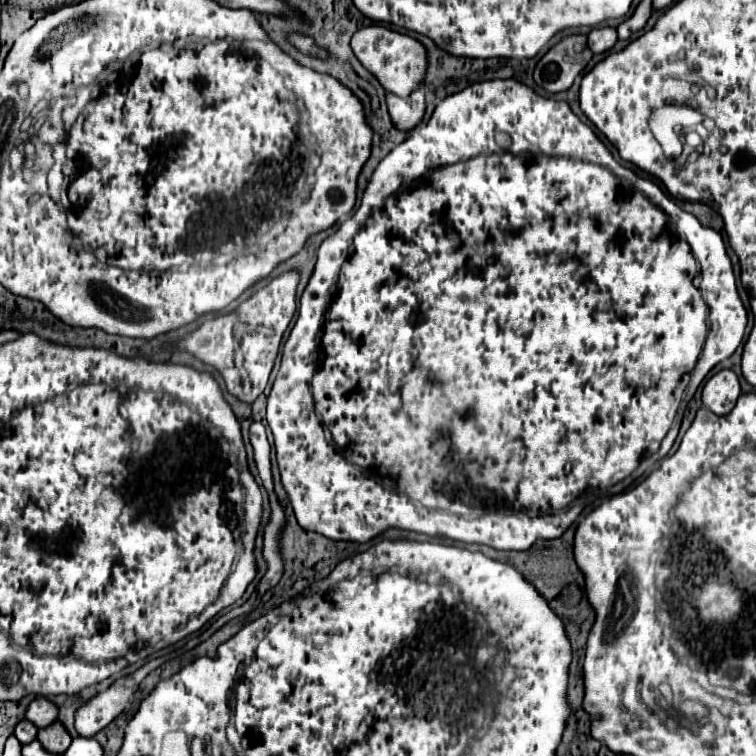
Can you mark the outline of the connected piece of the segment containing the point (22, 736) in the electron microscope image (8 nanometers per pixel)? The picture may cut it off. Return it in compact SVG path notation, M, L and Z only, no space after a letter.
M21 721L17 727L15 727L15 737L25 745L25 743L31 743L35 737L37 737L37 727L31 723L31 721Z

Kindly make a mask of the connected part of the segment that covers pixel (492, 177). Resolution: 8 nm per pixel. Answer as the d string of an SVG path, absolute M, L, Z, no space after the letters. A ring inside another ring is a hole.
M495 79L495 81L481 81L481 83L477 83L477 85L469 85L469 87L467 87L467 89L463 89L463 91L461 91L461 93L455 93L455 95L449 95L449 97L447 97L447 99L443 99L443 101L441 101L441 103L439 103L439 105L437 105L437 107L435 107L435 111L433 111L433 115L431 115L431 119L429 119L429 123L427 123L427 125L425 125L425 127L423 127L423 131L413 131L413 133L411 133L411 135L409 135L409 137L408 137L408 139L406 139L406 140L405 140L405 141L403 141L403 143L401 143L401 145L397 145L397 146L396 146L396 147L395 147L395 148L394 148L394 149L393 149L393 150L392 150L392 151L391 151L391 152L390 152L390 154L388 154L388 155L387 155L387 156L386 156L386 157L385 157L385 158L384 158L384 159L383 159L383 160L382 160L382 161L381 161L381 162L380 162L380 163L379 163L379 164L378 164L378 165L377 165L377 167L376 167L376 169L375 169L375 171L374 171L374 173L373 173L373 177L371 177L371 180L370 180L370 182L369 182L369 184L368 184L368 186L367 186L367 187L366 187L366 189L365 189L365 190L364 190L364 191L363 191L363 193L364 193L364 194L363 194L363 195L362 195L362 197L361 197L361 206L359 206L359 207L358 207L358 208L359 208L359 209L357 209L357 210L356 210L356 211L355 211L355 212L354 212L354 213L353 213L353 217L349 217L349 219L347 219L347 221L345 221L345 223L343 223L343 225L341 225L341 227L339 227L339 229L337 229L337 233L333 233L333 235L331 235L331 237L327 237L327 239L325 239L325 241L323 241L323 243L321 243L321 247L319 247L319 251L317 251L317 263L315 263L315 269L313 269L313 275L311 275L311 279L309 279L309 283L307 283L307 287L305 287L305 291L303 291L303 295L301 295L301 299L299 299L299 317L297 317L297 323L295 323L295 325L293 325L293 331L291 331L291 335L289 335L289 339L287 339L287 343L285 343L285 347L283 347L283 359L281 359L281 369L279 369L279 375L277 375L277 379L275 379L275 383L273 383L273 389L271 389L271 395L269 395L269 399L267 399L267 423L269 423L269 427L271 427L271 431L273 431L273 437L275 437L275 449L277 449L277 461L279 461L279 471L281 471L281 481L283 481L283 487L285 487L285 491L287 491L287 495L289 495L289 499L291 499L291 505L293 505L293 511L295 511L295 517L297 517L297 521L299 521L299 525L301 525L301 527L303 527L303 529L307 529L307 531L315 531L315 533L321 533L321 535L325 535L325 537L329 537L329 539L333 539L333 541L357 541L357 543L367 543L367 541L371 541L371 539L375 539L375 537L377 537L377 535L381 535L381 533L385 533L385 531L387 531L387 529L403 529L403 531L415 531L415 533L423 533L423 535L429 535L429 537L447 537L447 539L453 539L453 541L461 541L461 543L481 543L481 545L487 545L487 547L493 547L493 549L503 549L503 551L507 551L507 549L509 549L509 551L525 551L525 549L529 549L529 547L531 547L531 545L533 545L533 543L535 543L535 541L537 541L537 539L557 539L557 537L561 537L561 535L563 535L563 533L565 533L565 529L567 529L567 527L569 527L569 525L571 525L571 523L573 523L573 521L575 521L575 519L577 519L577 517L579 517L579 515L581 515L581 511L583 511L583 507L585 507L585 501L577 501L577 503L573 503L573 501L575 501L575 499L577 499L577 497L579 497L579 495L581 495L581 493L587 493L587 495L589 495L589 493L595 493L595 491L599 491L599 489L601 489L601 483L617 483L617 484L615 484L615 485L614 485L614 486L612 486L612 487L611 487L611 488L610 488L610 494L611 494L611 495L615 495L615 494L619 494L619 493L622 493L622 492L624 492L624 491L625 491L625 490L627 490L627 489L628 489L628 488L629 488L629 487L630 487L630 484L633 484L633 482L634 482L634 481L635 481L635 480L636 480L636 478L634 478L634 474L633 474L633 475L632 475L632 476L629 476L629 475L631 475L631 473L633 473L633 471L635 471L635 469L637 469L637 465L639 465L639 461L641 461L641 459L643 459L643 457L649 457L649 455L653 455L653 451L657 451L657 447L659 447L659 445L661 445L661 439L663 439L663 437L665 437L665 435L667 435L667 431L671 431L671 429L673 429L673 426L672 426L672 427L671 427L671 423L673 423L673 419L675 419L675 420L674 420L674 423L673 423L673 425L679 425L679 430L680 430L680 426L681 426L681 422L682 422L682 418L683 418L683 415L684 415L684 412L685 412L685 409L686 409L686 407L687 407L687 404L688 404L688 402L689 402L689 401L690 401L690 400L691 400L691 399L692 399L692 398L693 398L693 396L694 396L694 394L695 394L695 392L696 392L696 390L697 390L697 389L698 389L698 387L699 387L699 385L700 385L700 384L701 384L701 383L702 383L702 381L703 381L703 380L704 380L704 378L705 378L705 375L707 375L707 373L709 373L709 371L711 371L711 369L713 369L713 367L715 367L715 365L717 365L717 364L718 364L718 363L720 363L720 362L721 362L721 361L723 361L723 360L725 360L725 359L727 359L727 357L731 357L731 355L733 355L733 353L735 353L735 349L737 349L737 347L739 347L739 343L741 343L741 341L743 341L743 333L745 333L745 327L747 327L747 311L745 311L745 307L743 307L743 303L741 303L741 299L739 299L739 293L737 293L737 285L735 285L735 275L733 275L733 269L731 269L731 261L729 261L729 257L727 257L727 251L725 251L725 243L723 243L723 239L721 239L721 235L719 235L719 233L717 233L717 231L713 231L713 229L707 229L707 227L703 227L703 225L701 225L701 223L699 223L699 221L697 221L697 219L695 219L695 217L693 217L693 215L691 215L691 213L687 213L687 211L683 211L683 209L679 209L679 207L677 207L677 205L675 205L675 203L673 203L673 201L671 201L671 199L669 199L669 197L667 197L667 195L665 195L665 193L663 193L663 191L661 191L661 189L659 189L659 187L657 187L657 185L655 185L655 183L651 183L651 181L647 181L647 179L639 179L639 177L637 177L637 175L633 175L633 173L631 173L631 171L629 171L629 169L625 169L625 167L621 167L621 165L619 165L619 163L617 163L617 161L615 161L615 159L613 159L613 155L611 155L611 153L609 153L609 149L607 149L607 147L605 147L605 145L603 145L603 143L601 143L601 141L599 141L599 137L597 137L597 135L595 135L595 133L593 133L593 129L591 129L591 127L587 127L587 125L585 125L585 123L581 123L581 121L579 121L579 117L577 117L577 115L575 115L575 113L573 113L573 111L571 111L571 107L569 107L569 105L567 105L567 103L565 103L565 101L555 101L555 99L547 99L547 97L541 97L541 95L537 95L537 93L535 93L535 91L533 91L533 89L529 89L529 87L527 87L527 85L523 85L523 83L519 83L519 81L515 81L515 79ZM501 137L507 137L507 143L505 143L505 145L501 145L501 141L499 141L499 139L501 139ZM315 411L317 411L317 413L319 413L319 415L321 415L321 421L323 421L323 425L327 425L327 429L329 429L329 431L331 431L331 439L333 439L333 443L335 443L335 445L337 445L337 449L339 449L339 451L341 451L341 455L345 455L345 459L349 459L349 461L345 461L345 459L343 459L343 457L341 457L341 455L339 455L339 453L337 453L337 451L335 451L335 447L333 447L333 445L329 445L329 443L327 443L327 439L325 439L325 433L323 433L323 427L321 427L321 421L319 421L319 417L317 417L317 413L315 413ZM359 467L361 467L361 471L369 471L369 475L373 475L373 479L377 479L377 481L373 481L373 479L369 479L369 477L365 477L365 475L359 475ZM455 503L471 503L471 505L469 505L469 507L461 507L461 509L463 509L463 511L453 511L453 509L451 509L451 505L453 505L453 507L455 507Z

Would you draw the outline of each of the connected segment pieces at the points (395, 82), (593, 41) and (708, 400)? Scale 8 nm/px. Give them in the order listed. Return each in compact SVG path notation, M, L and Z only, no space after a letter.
M371 25L365 29L359 29L351 39L351 49L361 61L361 65L377 77L377 81L383 85L387 93L393 93L401 99L409 99L409 95L423 85L425 73L427 73L427 51L425 47L403 33L391 31L383 25Z
M599 27L589 33L589 47L593 53L603 53L611 49L617 41L617 31L613 27Z
M723 369L705 383L703 405L717 415L727 415L735 407L739 393L741 393L741 387L739 387L737 375L729 369Z

